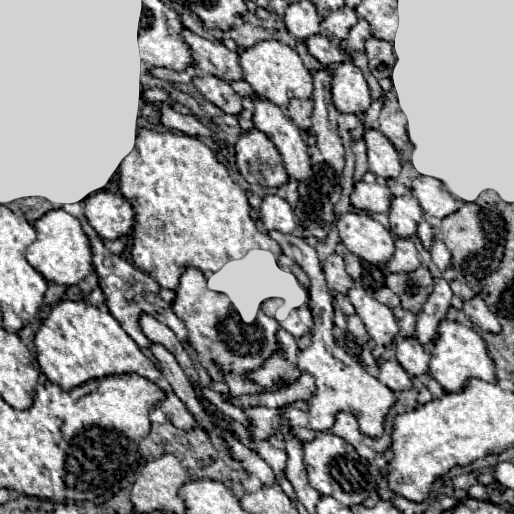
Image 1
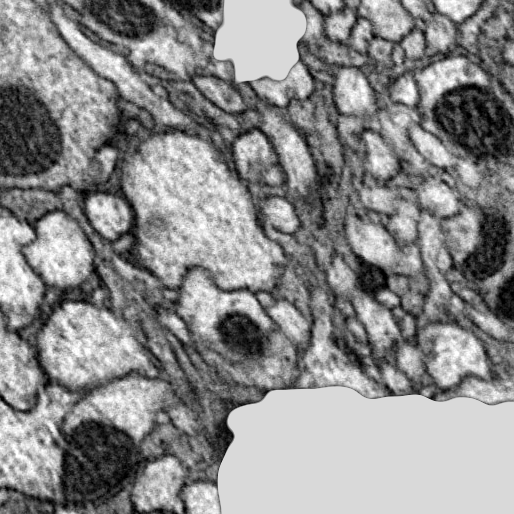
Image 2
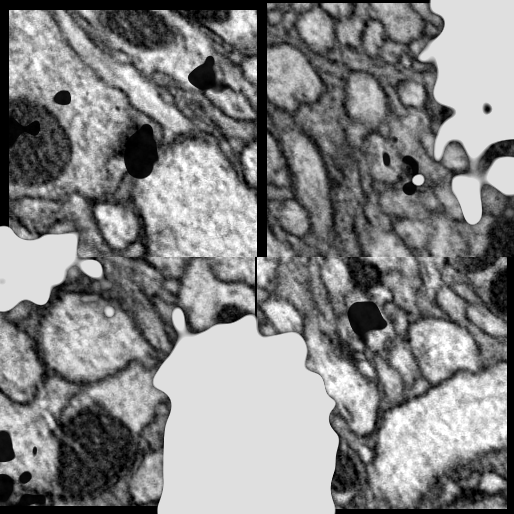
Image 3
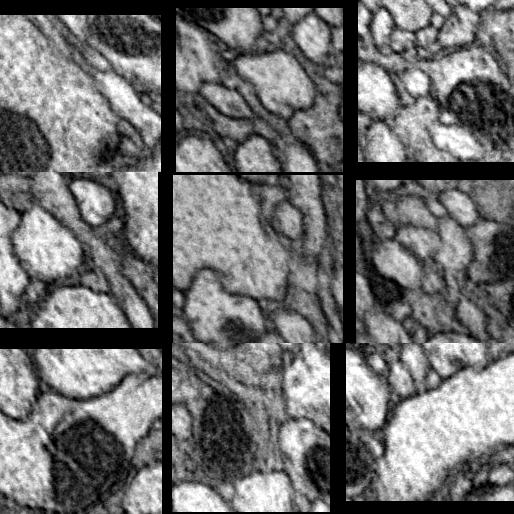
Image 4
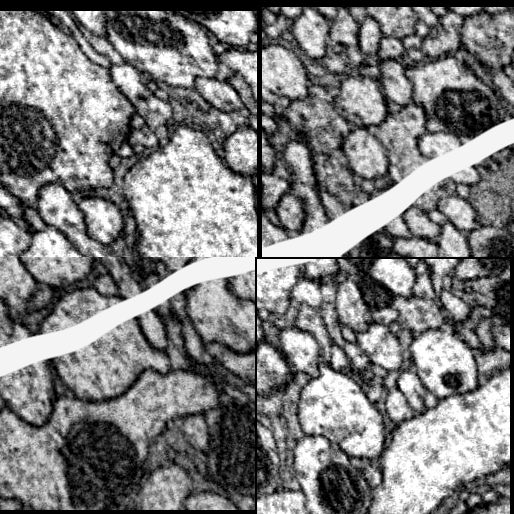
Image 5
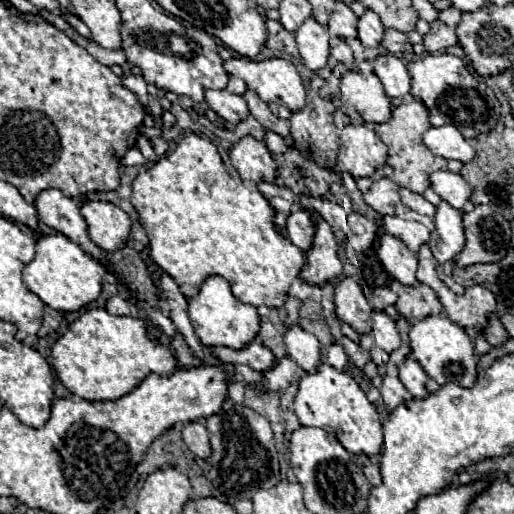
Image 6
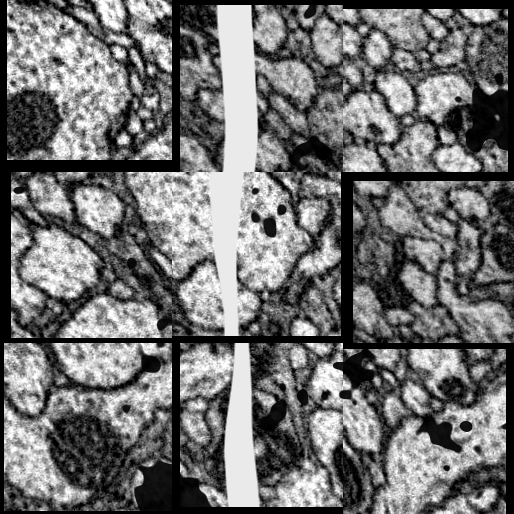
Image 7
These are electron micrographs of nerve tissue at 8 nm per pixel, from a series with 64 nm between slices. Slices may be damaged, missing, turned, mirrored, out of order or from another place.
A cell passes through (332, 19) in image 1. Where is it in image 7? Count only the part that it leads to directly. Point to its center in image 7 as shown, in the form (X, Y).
(347, 43)

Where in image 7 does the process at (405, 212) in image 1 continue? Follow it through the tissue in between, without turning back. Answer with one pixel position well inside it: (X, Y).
(429, 253)

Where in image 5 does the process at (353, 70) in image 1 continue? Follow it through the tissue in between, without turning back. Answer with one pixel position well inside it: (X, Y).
(361, 103)

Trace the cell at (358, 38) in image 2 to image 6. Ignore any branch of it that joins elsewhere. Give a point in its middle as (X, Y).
(371, 29)

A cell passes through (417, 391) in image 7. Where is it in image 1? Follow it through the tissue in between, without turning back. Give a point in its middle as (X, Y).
(411, 356)

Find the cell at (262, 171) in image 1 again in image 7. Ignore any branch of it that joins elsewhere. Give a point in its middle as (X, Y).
(268, 155)

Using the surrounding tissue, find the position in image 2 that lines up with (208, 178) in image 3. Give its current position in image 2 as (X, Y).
(199, 169)

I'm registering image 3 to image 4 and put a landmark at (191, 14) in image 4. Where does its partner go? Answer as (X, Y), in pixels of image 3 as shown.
(196, 15)

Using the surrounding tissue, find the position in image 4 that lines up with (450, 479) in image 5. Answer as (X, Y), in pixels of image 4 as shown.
(454, 459)

